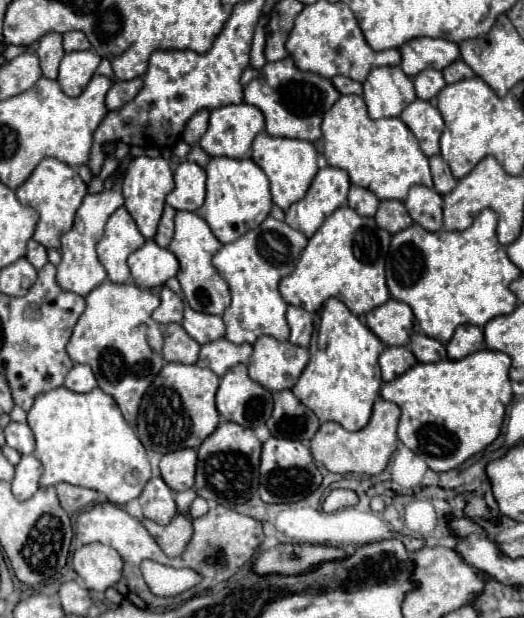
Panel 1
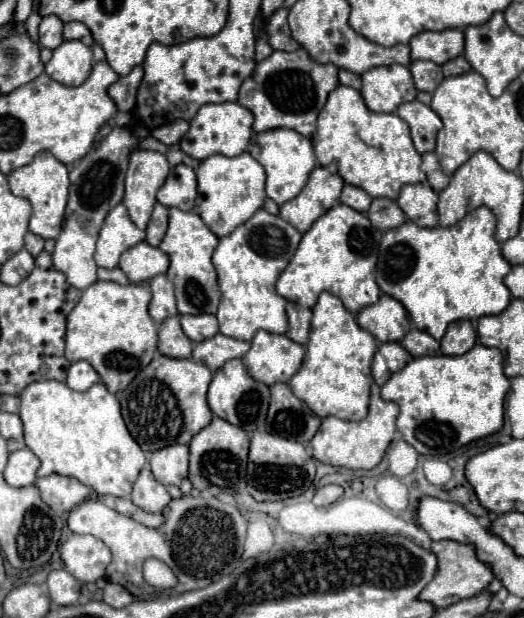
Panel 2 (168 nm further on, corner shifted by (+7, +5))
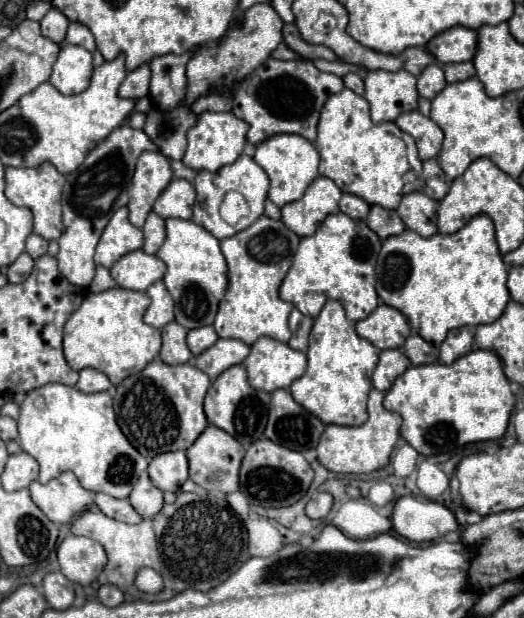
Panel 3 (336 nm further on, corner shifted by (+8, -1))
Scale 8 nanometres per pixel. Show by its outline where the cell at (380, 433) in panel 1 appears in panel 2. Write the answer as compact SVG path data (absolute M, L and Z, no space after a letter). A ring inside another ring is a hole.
M371 385L371 409L369 415L359 421L343 421L337 417L325 417L321 423L321 429L311 439L313 445L313 457L321 463L335 465L335 467L347 467L347 469L373 469L383 459L389 443L395 435L395 419L399 415L399 407L391 401L383 401L379 395L379 385Z

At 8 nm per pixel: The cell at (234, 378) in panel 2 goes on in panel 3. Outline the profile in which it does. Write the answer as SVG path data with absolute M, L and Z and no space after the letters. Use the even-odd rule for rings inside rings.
M234 365L226 369L208 389L204 399L204 413L208 417L208 423L224 429L230 433L236 441L240 441L244 447L254 443L256 439L262 439L266 419L268 419L268 405L270 405L270 393L258 391L250 387L246 379L244 365Z

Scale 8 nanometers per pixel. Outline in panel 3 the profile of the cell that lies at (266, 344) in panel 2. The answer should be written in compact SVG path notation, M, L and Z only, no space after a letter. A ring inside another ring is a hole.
M260 337L244 361L248 383L262 391L290 387L306 371L306 355L276 339Z

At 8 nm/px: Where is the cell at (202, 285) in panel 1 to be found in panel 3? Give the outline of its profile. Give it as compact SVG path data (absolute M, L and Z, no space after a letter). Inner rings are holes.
M166 219L166 241L156 255L166 263L164 283L176 303L176 321L186 329L212 325L228 285L228 269L220 251L220 241L194 221Z

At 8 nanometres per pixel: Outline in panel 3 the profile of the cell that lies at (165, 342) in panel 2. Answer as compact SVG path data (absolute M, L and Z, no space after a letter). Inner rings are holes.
M176 321L168 323L162 329L162 351L160 359L168 365L182 365L192 359L192 353L186 345L186 333L188 329L180 327Z

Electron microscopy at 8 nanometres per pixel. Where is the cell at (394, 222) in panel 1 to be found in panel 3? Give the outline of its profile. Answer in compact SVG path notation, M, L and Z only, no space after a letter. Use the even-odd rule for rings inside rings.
M372 205L370 207L366 223L368 223L368 227L372 227L372 231L376 231L376 235L380 235L380 239L386 239L386 237L392 237L392 235L400 235L406 229L406 225L396 215L396 211L384 209L380 205Z

